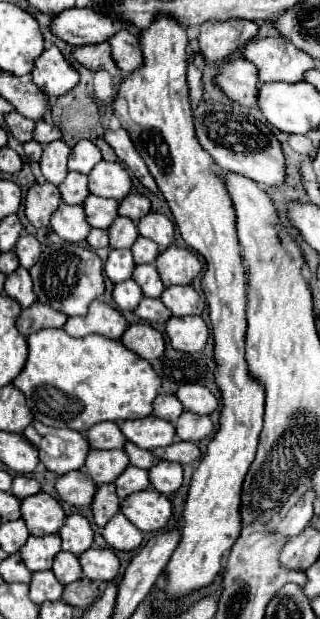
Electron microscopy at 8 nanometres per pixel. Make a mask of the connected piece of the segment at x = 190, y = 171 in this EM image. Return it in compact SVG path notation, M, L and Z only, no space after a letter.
M162 17L162 21L154 21L150 29L142 31L140 47L144 53L144 65L120 83L114 101L114 115L130 133L150 175L166 197L182 239L206 261L202 291L210 307L216 361L214 377L222 395L220 427L208 443L202 463L192 475L182 515L182 539L166 565L166 593L172 597L208 587L216 579L222 559L238 539L242 529L242 483L256 455L266 399L264 385L250 375L244 357L246 275L236 235L236 213L222 173L216 169L212 157L208 157L194 133L186 83L188 35L186 29L176 23L178 21L166 21L166 17Z

